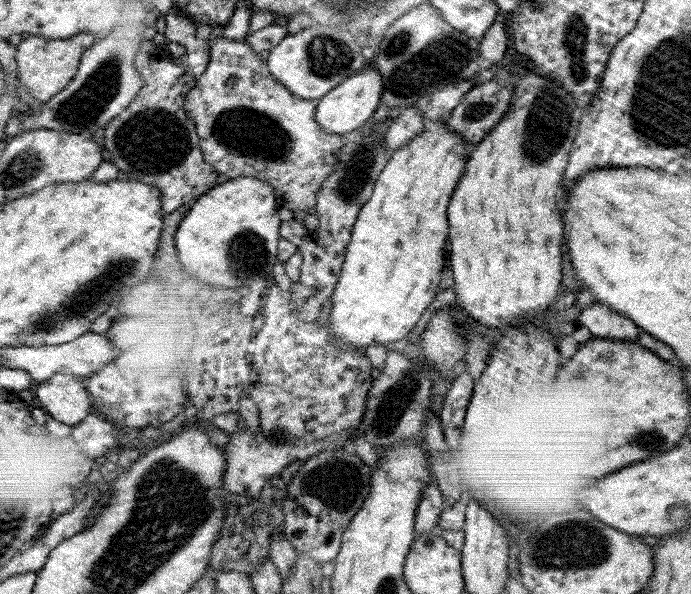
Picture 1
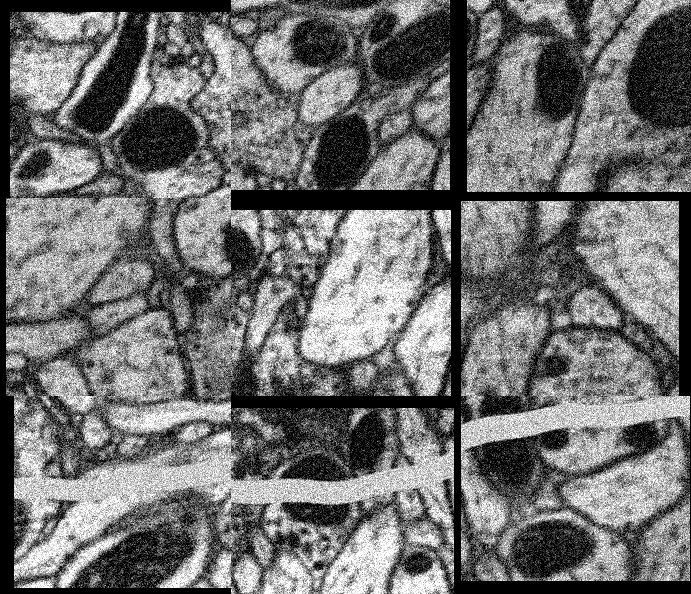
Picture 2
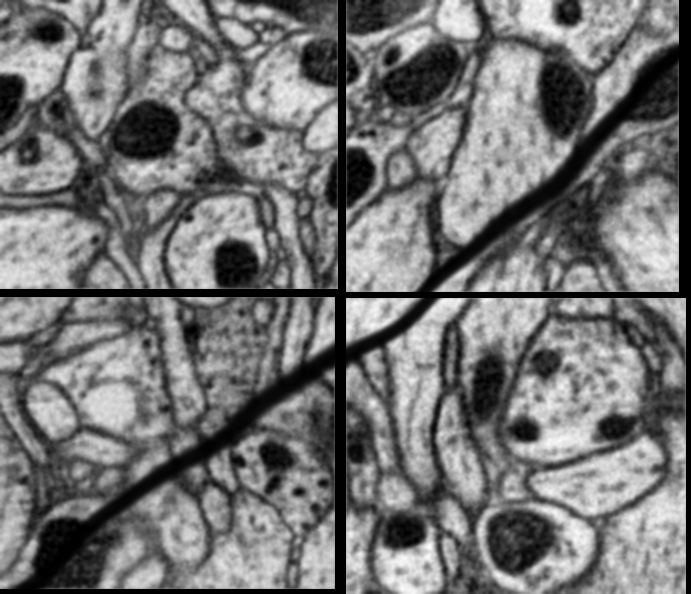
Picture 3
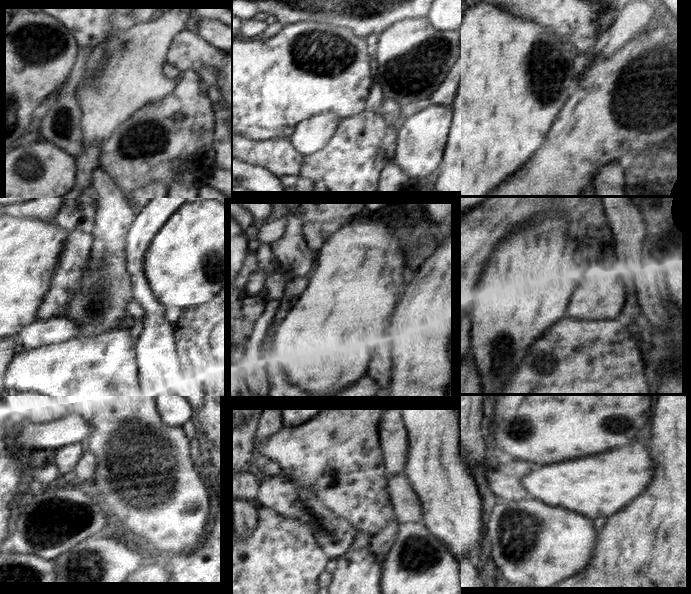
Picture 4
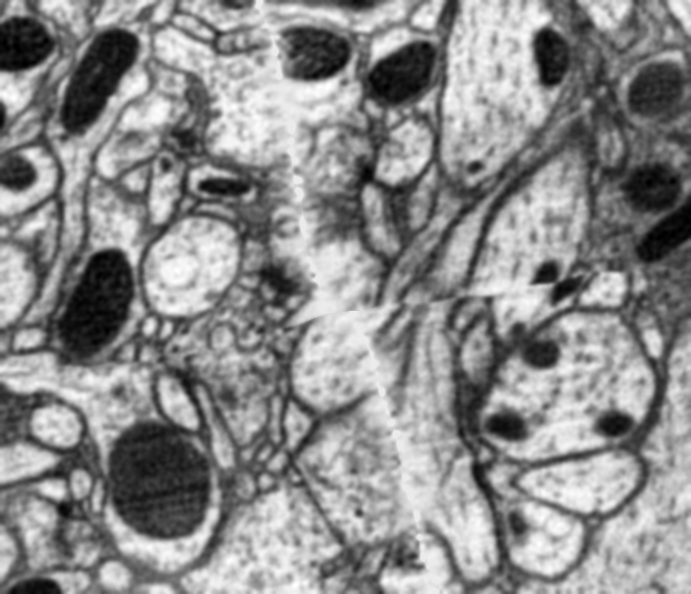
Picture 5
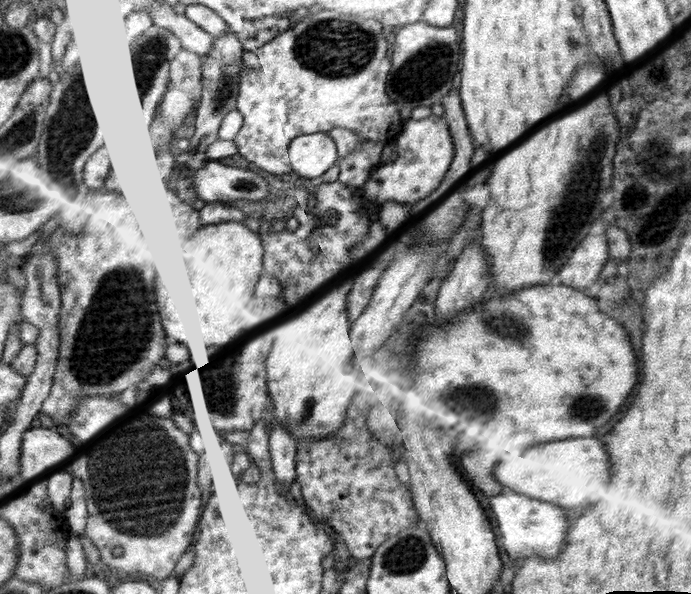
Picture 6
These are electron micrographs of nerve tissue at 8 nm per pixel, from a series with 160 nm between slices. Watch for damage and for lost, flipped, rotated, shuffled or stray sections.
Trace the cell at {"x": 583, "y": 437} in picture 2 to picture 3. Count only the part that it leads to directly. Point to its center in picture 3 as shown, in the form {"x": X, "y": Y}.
{"x": 584, "y": 391}

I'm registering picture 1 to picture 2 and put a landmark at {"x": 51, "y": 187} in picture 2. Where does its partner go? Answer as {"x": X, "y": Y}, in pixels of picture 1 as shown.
{"x": 43, "y": 185}

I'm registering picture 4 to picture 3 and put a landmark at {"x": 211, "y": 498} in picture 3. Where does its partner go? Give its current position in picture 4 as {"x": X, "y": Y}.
{"x": 244, "y": 531}

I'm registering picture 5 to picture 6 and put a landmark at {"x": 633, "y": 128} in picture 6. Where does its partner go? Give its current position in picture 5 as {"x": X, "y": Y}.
{"x": 626, "y": 155}

